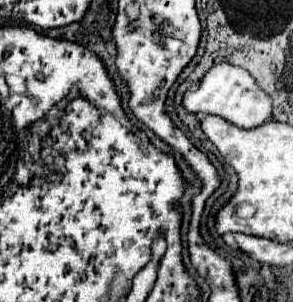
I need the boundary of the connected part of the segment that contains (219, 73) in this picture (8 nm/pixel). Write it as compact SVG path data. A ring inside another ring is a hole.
M216 64L212 66L200 80L196 90L188 90L182 98L182 106L192 112L192 114L214 114L220 116L224 120L228 120L230 124L238 126L238 128L256 128L260 124L264 124L266 120L270 120L270 112L272 112L272 102L270 96L266 96L260 86L254 82L254 78L238 66L232 64Z

